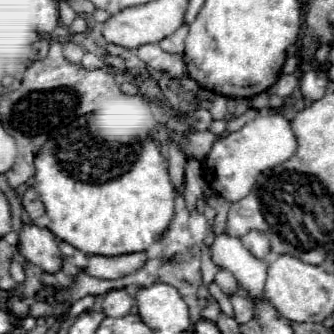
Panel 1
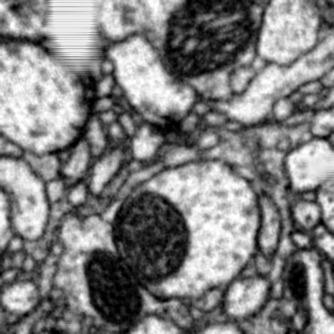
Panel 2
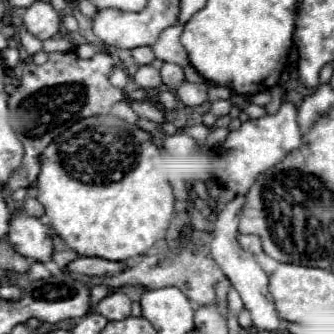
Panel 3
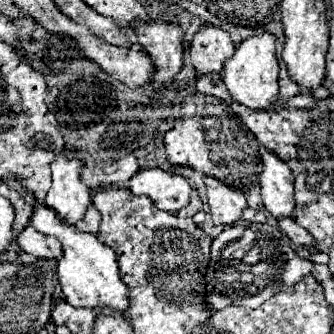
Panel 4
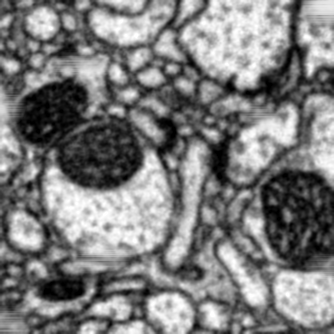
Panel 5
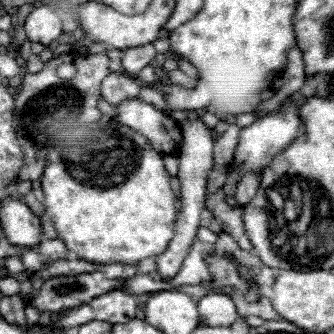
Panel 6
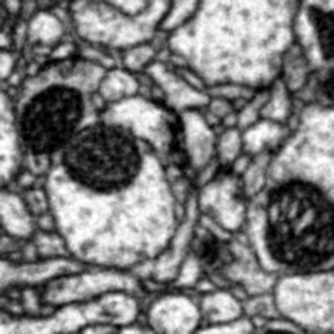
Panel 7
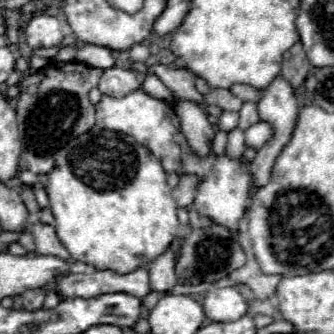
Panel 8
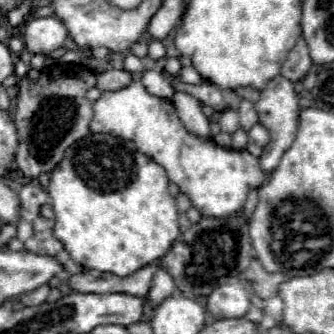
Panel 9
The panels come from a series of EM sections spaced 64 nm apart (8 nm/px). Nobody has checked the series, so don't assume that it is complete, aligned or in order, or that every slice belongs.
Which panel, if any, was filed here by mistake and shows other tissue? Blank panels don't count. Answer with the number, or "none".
4

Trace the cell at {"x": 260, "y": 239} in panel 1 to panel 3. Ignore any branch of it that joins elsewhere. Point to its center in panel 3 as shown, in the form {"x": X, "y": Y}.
{"x": 252, "y": 244}

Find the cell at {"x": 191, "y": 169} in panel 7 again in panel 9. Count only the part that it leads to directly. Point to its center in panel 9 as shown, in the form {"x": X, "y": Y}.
{"x": 190, "y": 110}

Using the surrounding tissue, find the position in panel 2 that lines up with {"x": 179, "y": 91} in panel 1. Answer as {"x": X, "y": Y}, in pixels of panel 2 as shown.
{"x": 91, "y": 157}

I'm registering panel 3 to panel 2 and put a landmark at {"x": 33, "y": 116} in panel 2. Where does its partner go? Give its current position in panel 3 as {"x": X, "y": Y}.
{"x": 221, "y": 34}

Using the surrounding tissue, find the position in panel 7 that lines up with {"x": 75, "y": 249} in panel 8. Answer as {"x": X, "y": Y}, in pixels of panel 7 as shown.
{"x": 75, "y": 249}

